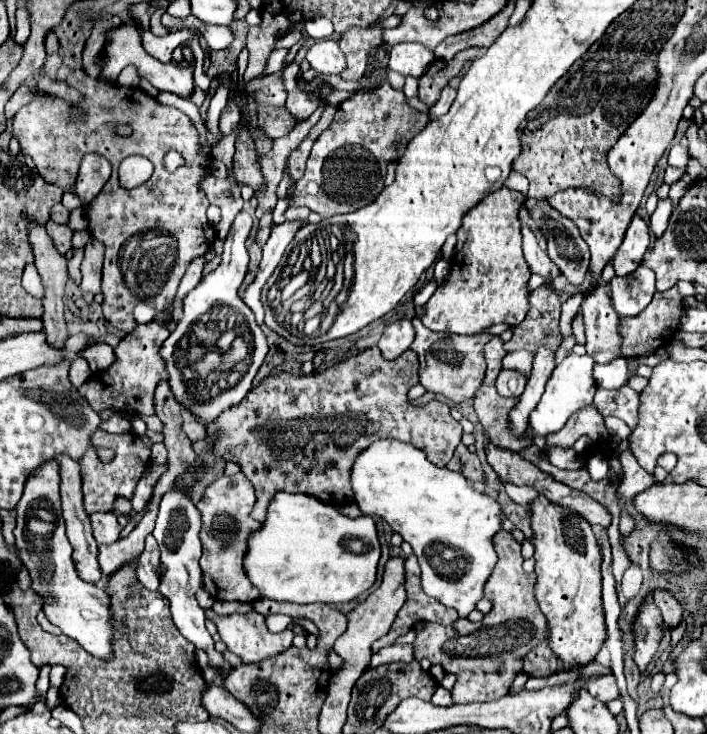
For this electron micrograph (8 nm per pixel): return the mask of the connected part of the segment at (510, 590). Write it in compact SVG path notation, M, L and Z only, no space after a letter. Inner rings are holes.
M501 529L493 537L493 547L499 561L483 589L483 597L493 603L493 609L479 623L457 619L447 627L427 623L421 629L419 623L415 625L415 659L429 659L431 663L443 665L445 671L457 675L457 681L450 691L453 704L493 701L503 697L509 693L515 675L523 669L523 657L539 643L549 641L547 619L533 601L533 573L523 571L521 545L509 531Z

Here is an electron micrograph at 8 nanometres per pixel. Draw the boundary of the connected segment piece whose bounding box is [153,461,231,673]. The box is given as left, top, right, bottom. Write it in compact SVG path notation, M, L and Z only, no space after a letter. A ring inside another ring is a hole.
M199 461L195 465L187 465L183 469L183 475L177 479L175 487L169 489L161 497L159 515L157 515L157 523L153 529L153 537L157 539L159 549L161 549L161 565L165 567L165 571L161 573L161 579L159 579L159 593L165 599L169 599L171 615L173 615L173 621L175 621L177 629L181 631L181 635L185 639L189 639L195 647L205 649L209 653L211 663L219 665L225 673L229 673L231 665L221 657L221 653L217 653L213 649L213 639L211 639L209 631L205 629L205 613L195 601L195 591L203 587L203 571L199 567L199 557L201 557L199 533L201 533L203 523L201 523L199 509L191 501L191 489L197 483L197 475L201 471L205 471L205 467Z

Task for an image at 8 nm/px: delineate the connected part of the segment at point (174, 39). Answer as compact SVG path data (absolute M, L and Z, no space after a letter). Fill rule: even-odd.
M139 25L139 31L143 35L143 47L145 47L145 51L149 55L157 57L163 63L171 61L171 53L173 53L175 47L183 47L185 43L189 43L191 39L195 39L199 35L193 29L183 29L183 31L177 31L177 33L167 33L165 37L157 37L151 31L145 31L141 25Z

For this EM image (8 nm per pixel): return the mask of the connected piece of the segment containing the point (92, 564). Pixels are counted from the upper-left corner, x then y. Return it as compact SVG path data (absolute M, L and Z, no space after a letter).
M59 455L57 457L59 467L61 467L61 503L63 503L63 519L67 525L67 537L69 543L73 547L73 561L77 567L77 573L83 581L89 583L97 583L101 579L101 567L97 563L97 543L91 535L91 523L89 523L89 515L83 507L83 493L81 493L81 473L79 473L79 465L73 463L73 459L69 459L69 455Z

